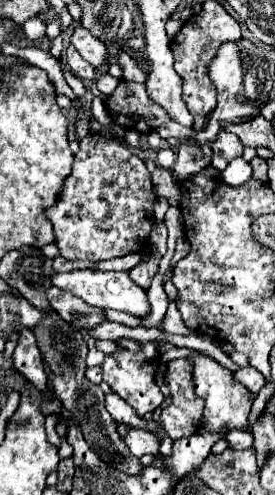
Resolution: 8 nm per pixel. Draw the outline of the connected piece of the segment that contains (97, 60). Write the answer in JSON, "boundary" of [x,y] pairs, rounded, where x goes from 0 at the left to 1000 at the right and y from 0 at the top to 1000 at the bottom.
{"boundary":[[[273,57],[265,73],[258,73],[258,89],[280,97],[280,105],[295,109],[295,117],[316,121],[338,137],[375,133],[389,125],[389,117],[396,117],[382,85],[367,85],[360,77],[345,77],[309,57]]]}

